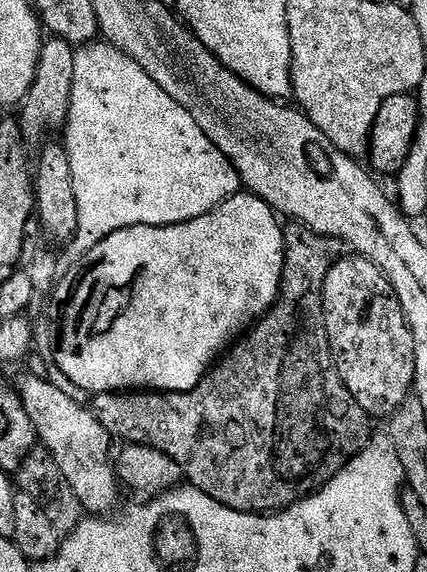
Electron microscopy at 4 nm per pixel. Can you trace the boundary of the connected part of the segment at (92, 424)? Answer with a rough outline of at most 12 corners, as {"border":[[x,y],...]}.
{"border":[[24,377],[20,402],[92,515],[116,505],[114,441],[67,388]]}

